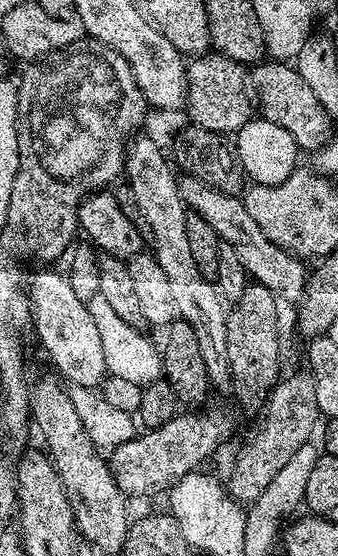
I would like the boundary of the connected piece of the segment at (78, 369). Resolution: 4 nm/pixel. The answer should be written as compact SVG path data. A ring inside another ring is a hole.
M42 267L28 281L32 333L38 336L40 344L46 348L50 361L55 365L57 376L70 385L79 385L91 391L97 390L107 376L104 363L104 349L100 347L100 331L92 323L92 315L87 302L80 300L72 291L69 276L53 273L53 268Z

